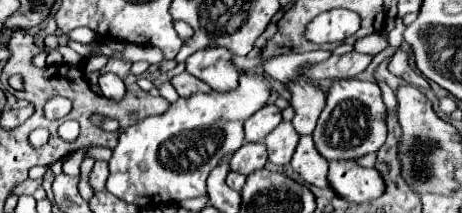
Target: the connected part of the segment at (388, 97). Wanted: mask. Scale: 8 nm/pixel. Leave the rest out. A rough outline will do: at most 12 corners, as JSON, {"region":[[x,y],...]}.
{"region":[[377,81],[387,112],[397,108],[395,92],[384,82]]}

